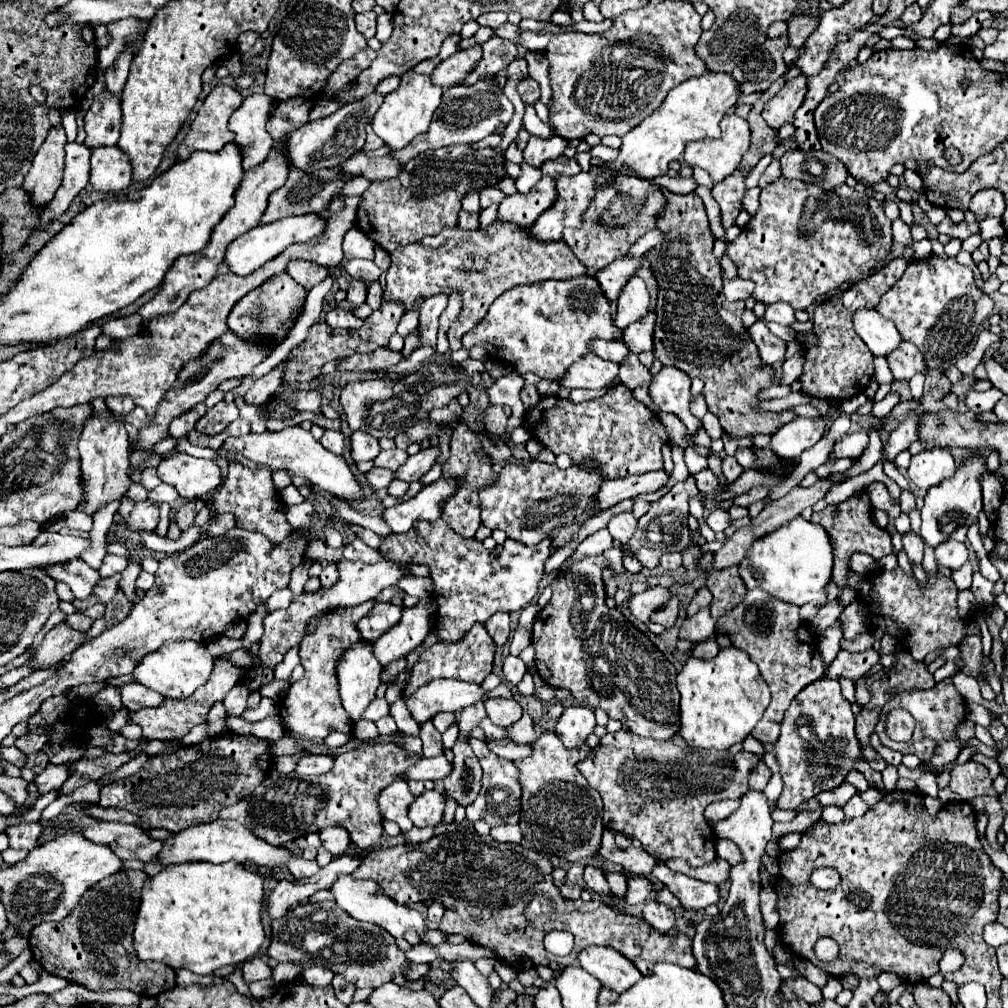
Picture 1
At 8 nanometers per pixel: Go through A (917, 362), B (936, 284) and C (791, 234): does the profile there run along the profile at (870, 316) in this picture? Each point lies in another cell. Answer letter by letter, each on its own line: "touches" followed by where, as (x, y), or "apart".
A: touches (895, 348)
B: touches (890, 322)
C: apart

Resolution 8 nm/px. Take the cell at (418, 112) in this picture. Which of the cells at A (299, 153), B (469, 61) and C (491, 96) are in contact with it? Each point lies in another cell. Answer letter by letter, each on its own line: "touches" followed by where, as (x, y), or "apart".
A: touches (377, 110)
B: touches (434, 83)
C: touches (426, 129)

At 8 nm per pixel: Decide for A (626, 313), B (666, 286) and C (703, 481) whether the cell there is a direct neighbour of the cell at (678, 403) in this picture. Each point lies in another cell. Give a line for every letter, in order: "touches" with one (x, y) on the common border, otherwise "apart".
A: apart
B: touches (679, 369)
C: apart

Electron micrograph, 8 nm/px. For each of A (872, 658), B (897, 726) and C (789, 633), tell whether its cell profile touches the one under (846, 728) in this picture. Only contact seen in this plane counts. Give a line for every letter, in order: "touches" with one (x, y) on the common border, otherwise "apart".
A: touches (831, 677)
B: apart
C: touches (791, 702)

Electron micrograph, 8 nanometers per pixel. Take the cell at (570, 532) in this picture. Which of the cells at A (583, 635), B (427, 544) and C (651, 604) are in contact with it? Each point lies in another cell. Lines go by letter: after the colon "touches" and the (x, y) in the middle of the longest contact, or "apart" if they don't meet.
A: apart
B: touches (535, 544)
C: apart

